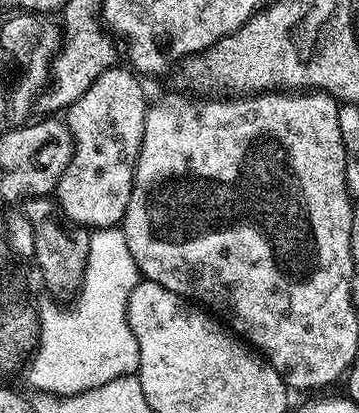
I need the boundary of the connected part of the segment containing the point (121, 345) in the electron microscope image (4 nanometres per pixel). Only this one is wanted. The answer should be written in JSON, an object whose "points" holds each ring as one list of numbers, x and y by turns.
{"points":[[124,229,93,230,89,235,85,279,72,303,74,306,70,310,64,310,61,304,40,307,37,348,27,366,30,387,58,395,79,394,108,384,117,377,136,375,139,368,139,344,129,327,127,304,138,281,139,271,131,256,131,248,127,248]]}

